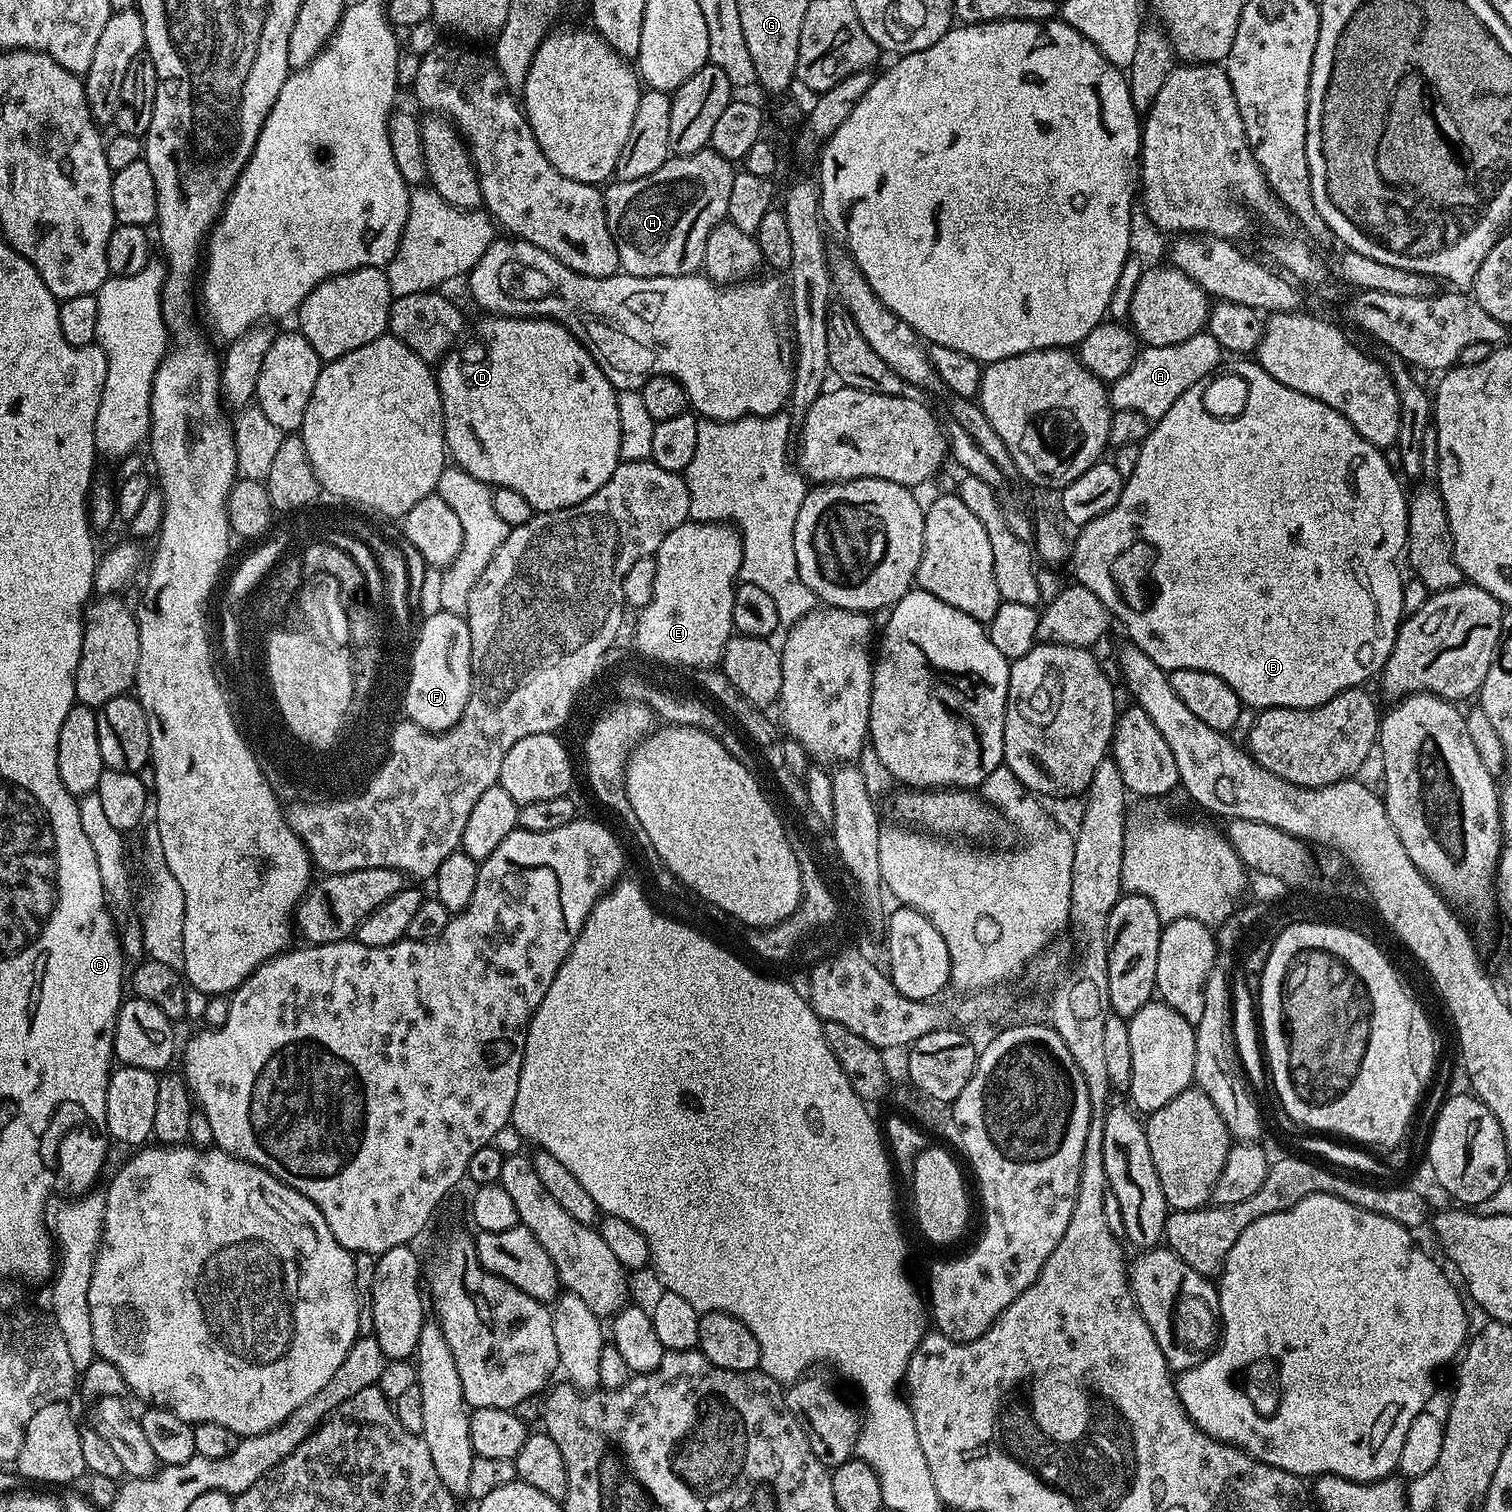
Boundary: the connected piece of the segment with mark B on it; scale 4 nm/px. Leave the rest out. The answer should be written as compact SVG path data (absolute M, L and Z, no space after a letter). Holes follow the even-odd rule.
M1240 358L1237 360L1240 361L1233 368L1226 369L1227 367L1225 367L1223 369L1223 372L1225 371L1224 380L1228 383L1228 388L1234 395L1244 396L1244 405L1240 409L1230 409L1228 416L1220 416L1223 414L1224 408L1216 403L1224 396L1223 382L1216 380L1217 378L1194 382L1194 386L1190 386L1190 390L1186 390L1186 394L1182 394L1178 398L1178 402L1174 402L1174 406L1170 406L1170 410L1166 410L1166 414L1151 425L1148 437L1140 445L1138 466L1134 466L1134 474L1130 474L1125 479L1124 489L1118 498L1118 502L1114 506L1110 506L1110 510L1106 510L1106 514L1094 518L1094 522L1083 525L1077 531L1080 533L1077 534L1076 540L1074 536L1074 543L1070 548L1070 565L1072 564L1073 570L1076 571L1075 583L1084 584L1086 590L1094 590L1094 594L1098 594L1100 601L1108 607L1109 613L1115 619L1116 616L1120 619L1121 626L1128 631L1127 639L1131 643L1137 644L1142 650L1142 654L1146 654L1146 658L1154 658L1156 665L1163 668L1165 672L1170 673L1179 668L1189 668L1190 670L1202 670L1214 674L1218 678L1222 678L1222 682L1226 682L1226 686L1230 686L1230 690L1234 690L1234 694L1238 694L1241 705L1252 710L1313 708L1319 704L1325 704L1326 701L1337 696L1345 688L1361 687L1365 683L1363 680L1370 679L1375 672L1377 675L1383 669L1388 656L1392 652L1392 647L1396 641L1396 632L1400 629L1400 621L1405 619L1406 616L1402 606L1405 581L1400 580L1400 568L1396 563L1402 560L1408 543L1408 496L1406 491L1404 492L1403 486L1400 485L1401 477L1387 466L1383 451L1374 447L1366 438L1362 438L1362 434L1358 434L1358 430L1354 430L1352 423L1342 414L1338 414L1338 410L1334 410L1330 406L1326 406L1326 402L1318 402L1298 390L1290 390L1290 386L1282 386L1282 382L1270 378L1270 374L1266 374L1266 370L1261 368L1259 363L1252 361L1251 364L1248 361L1251 359ZM1208 388L1212 391L1208 396L1208 400L1212 405L1204 404L1204 395L1207 394Z

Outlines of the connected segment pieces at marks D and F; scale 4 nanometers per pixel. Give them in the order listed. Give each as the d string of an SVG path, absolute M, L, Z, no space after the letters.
M489 315L488 320L480 324L480 340L468 344L464 349L453 350L440 361L438 365L438 383L440 397L444 407L444 443L447 451L462 471L470 473L474 478L493 489L505 488L514 490L530 502L533 513L553 512L581 504L590 494L602 490L606 482L610 482L610 474L622 463L620 459L620 427L618 426L618 392L612 387L611 382L602 374L598 362L594 362L592 355L582 346L566 326L557 320L547 318L533 318L531 316L494 316Z
M435 610L424 622L419 625L422 632L420 635L420 653L416 656L414 670L412 672L412 693L410 693L410 710L412 716L416 716L416 720L420 720L418 727L426 729L428 732L445 732L450 730L462 718L462 714L466 710L466 702L470 698L470 686L472 685L472 639L470 638L470 630L468 629L468 621L463 615L458 613L445 612L443 610Z

